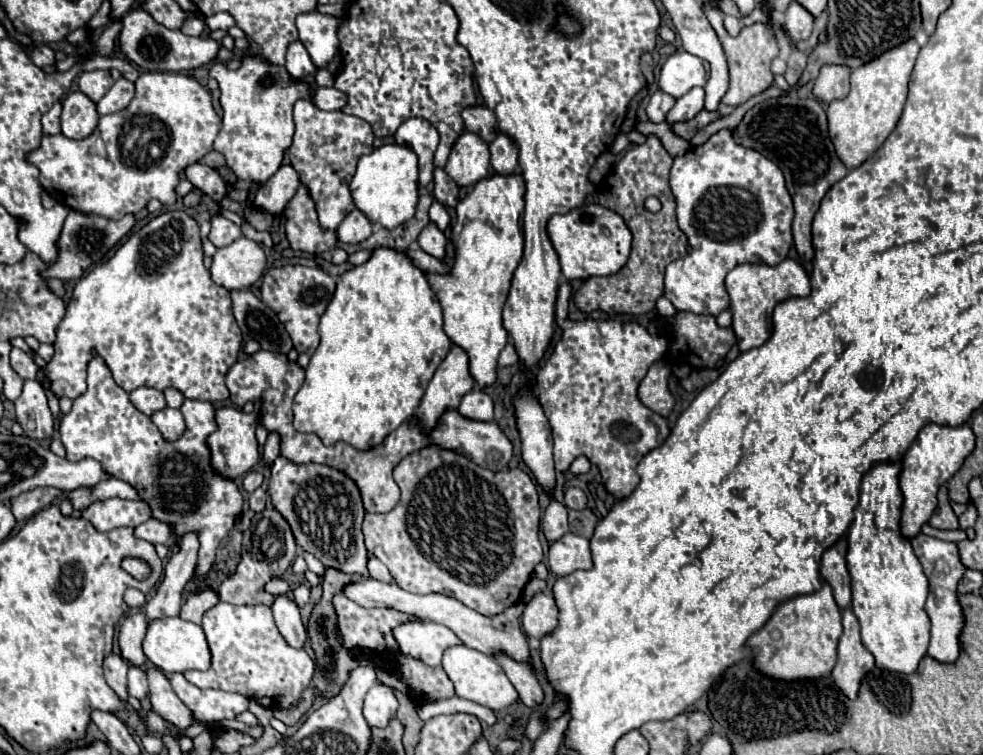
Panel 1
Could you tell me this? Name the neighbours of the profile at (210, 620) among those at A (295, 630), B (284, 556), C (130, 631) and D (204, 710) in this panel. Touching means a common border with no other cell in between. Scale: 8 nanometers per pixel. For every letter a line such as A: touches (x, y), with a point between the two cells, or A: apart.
A: touches (280, 633)
B: touches (246, 604)
C: apart
D: touches (214, 688)

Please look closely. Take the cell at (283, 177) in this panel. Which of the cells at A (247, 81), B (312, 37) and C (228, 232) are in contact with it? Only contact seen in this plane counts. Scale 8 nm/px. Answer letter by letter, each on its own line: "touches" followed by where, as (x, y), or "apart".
A: touches (272, 175)
B: apart
C: apart

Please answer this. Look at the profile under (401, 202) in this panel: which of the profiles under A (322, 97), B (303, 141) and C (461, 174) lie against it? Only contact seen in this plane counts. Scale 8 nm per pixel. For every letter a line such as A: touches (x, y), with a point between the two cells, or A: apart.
A: apart
B: touches (354, 174)
C: apart

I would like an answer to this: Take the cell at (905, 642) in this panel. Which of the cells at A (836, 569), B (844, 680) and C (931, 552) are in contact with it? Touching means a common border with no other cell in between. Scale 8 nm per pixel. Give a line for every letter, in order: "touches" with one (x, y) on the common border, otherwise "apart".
A: touches (848, 571)
B: touches (860, 637)
C: touches (926, 595)

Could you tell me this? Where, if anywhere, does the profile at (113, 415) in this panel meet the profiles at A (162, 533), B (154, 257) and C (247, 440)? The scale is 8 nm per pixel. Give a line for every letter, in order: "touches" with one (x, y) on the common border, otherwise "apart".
A: touches (166, 522)
B: touches (108, 370)
C: touches (209, 452)

